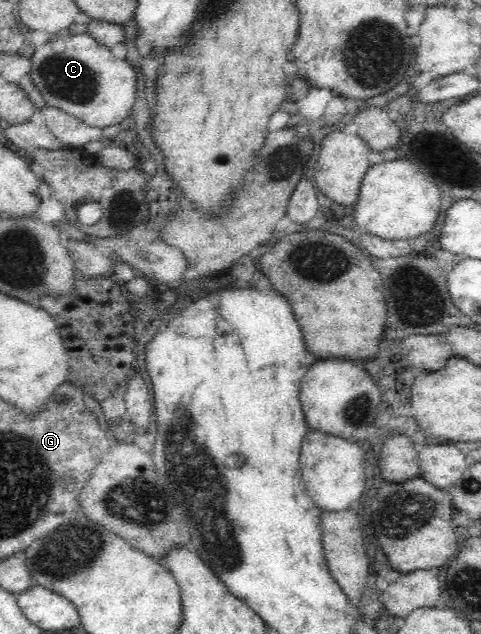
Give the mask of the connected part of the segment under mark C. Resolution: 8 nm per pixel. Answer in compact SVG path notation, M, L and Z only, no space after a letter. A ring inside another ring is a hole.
M70 34L62 38L54 35L44 46L36 46L31 56L31 71L29 76L42 98L48 106L58 108L91 127L106 128L113 124L121 124L132 111L136 100L136 72L126 59L118 60L112 56L112 52L106 46L98 42L90 35Z

